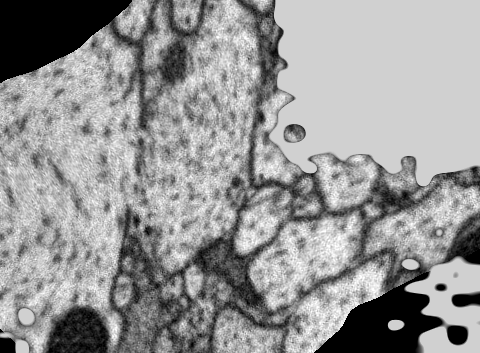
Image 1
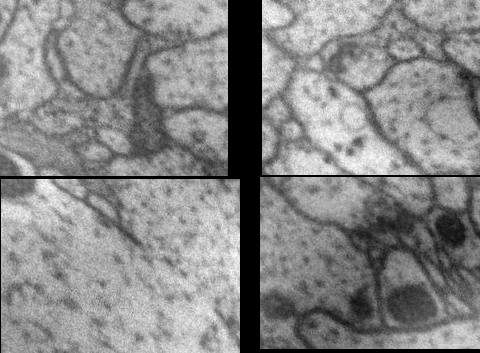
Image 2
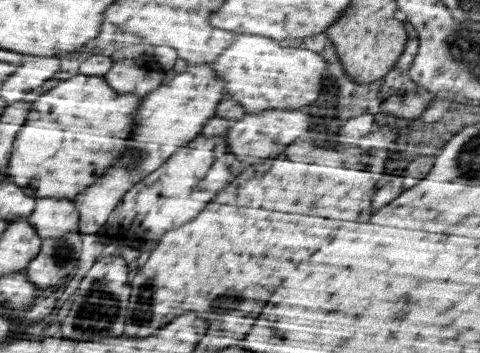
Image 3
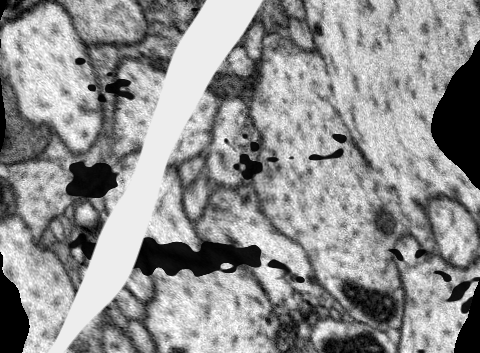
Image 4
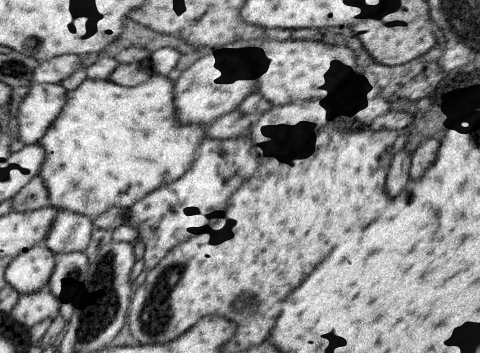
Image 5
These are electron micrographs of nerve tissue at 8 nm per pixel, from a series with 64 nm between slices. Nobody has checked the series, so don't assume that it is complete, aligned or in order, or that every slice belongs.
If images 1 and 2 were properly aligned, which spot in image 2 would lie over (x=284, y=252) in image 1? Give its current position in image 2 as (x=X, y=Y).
(x=205, y=87)

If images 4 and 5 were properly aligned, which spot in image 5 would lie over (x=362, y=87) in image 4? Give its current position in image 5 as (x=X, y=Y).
(x=357, y=271)

